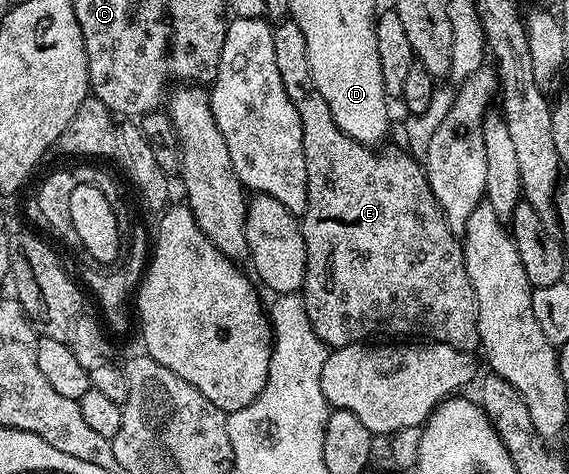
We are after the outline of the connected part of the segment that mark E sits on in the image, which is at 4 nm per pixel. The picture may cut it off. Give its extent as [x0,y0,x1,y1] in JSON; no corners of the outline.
[272,18,480,352]

